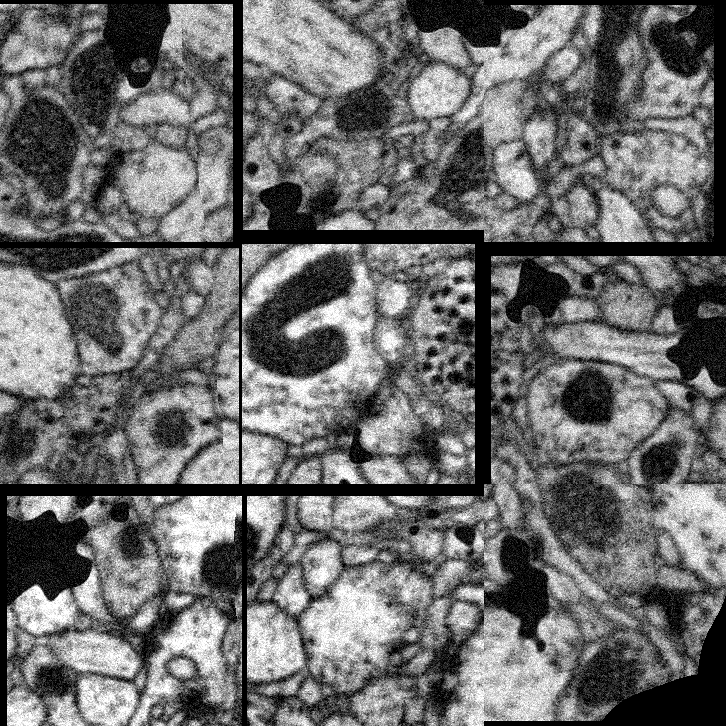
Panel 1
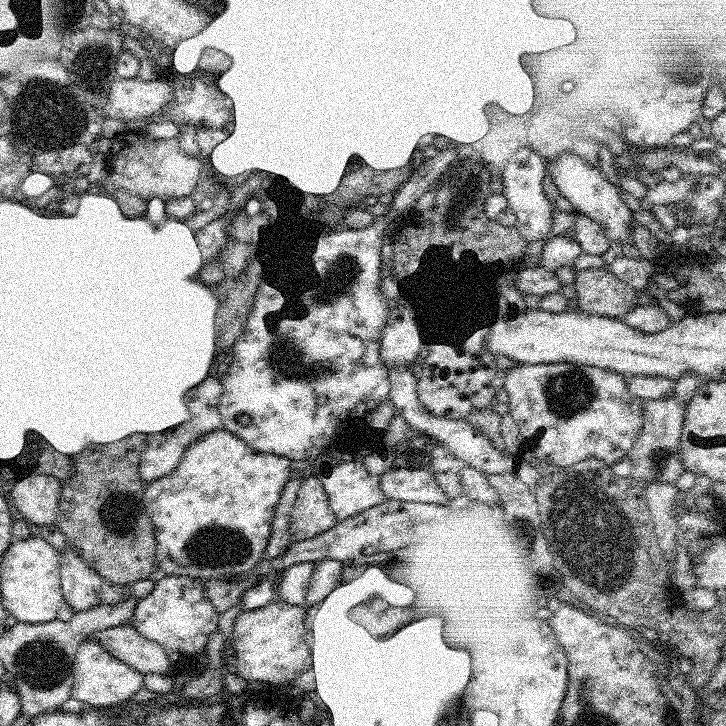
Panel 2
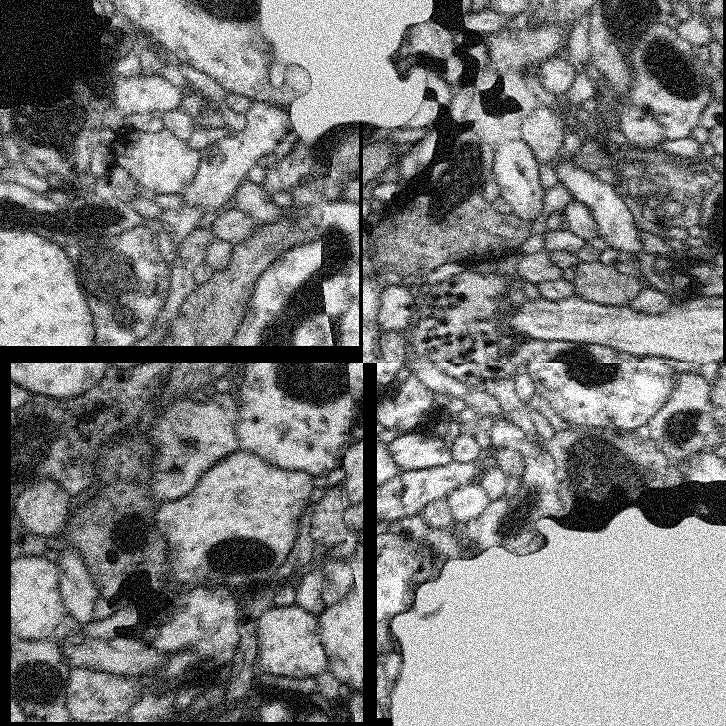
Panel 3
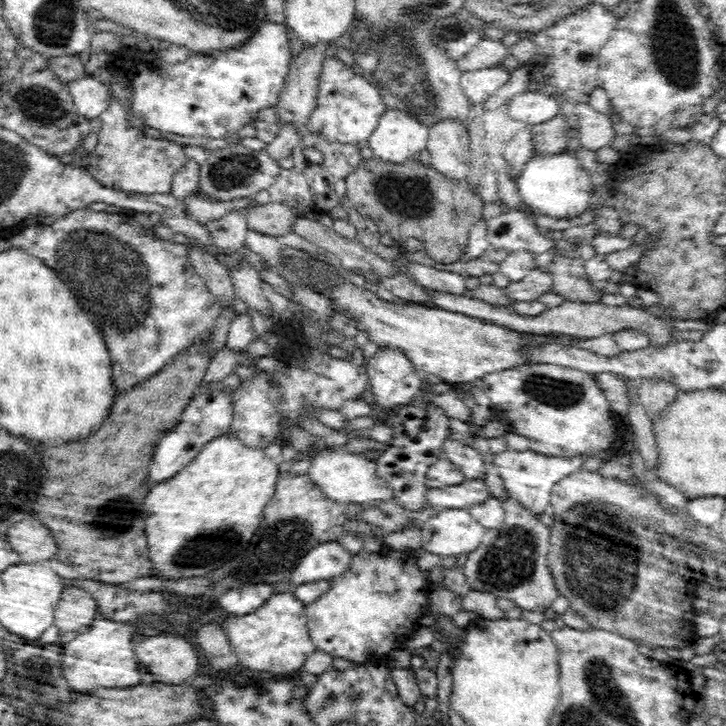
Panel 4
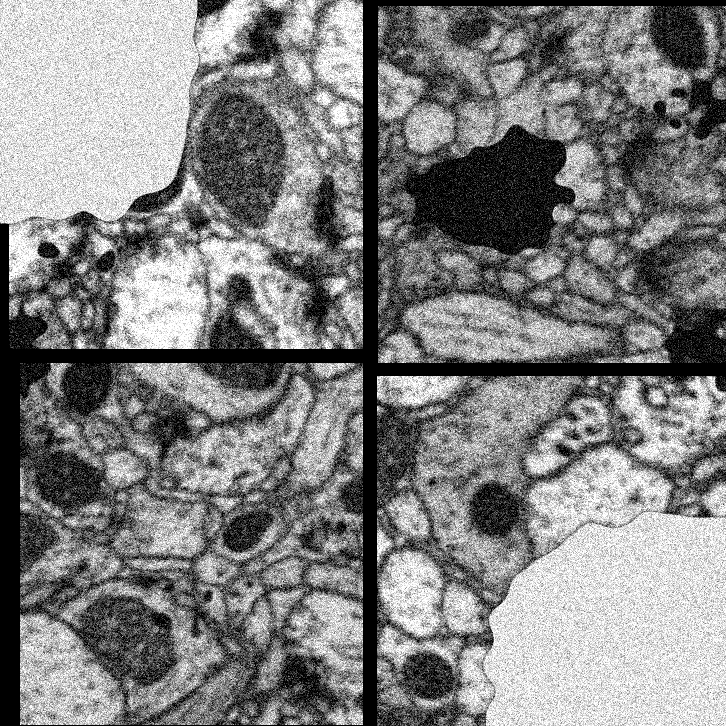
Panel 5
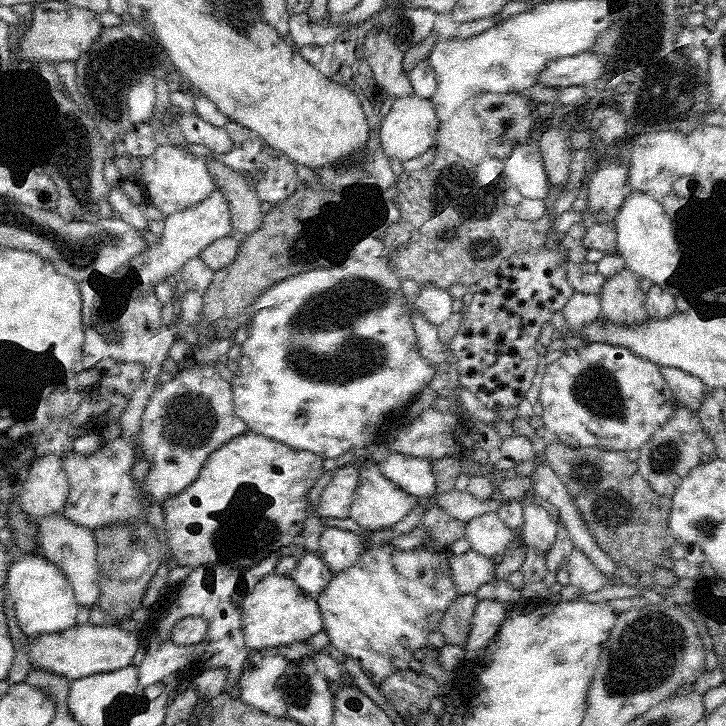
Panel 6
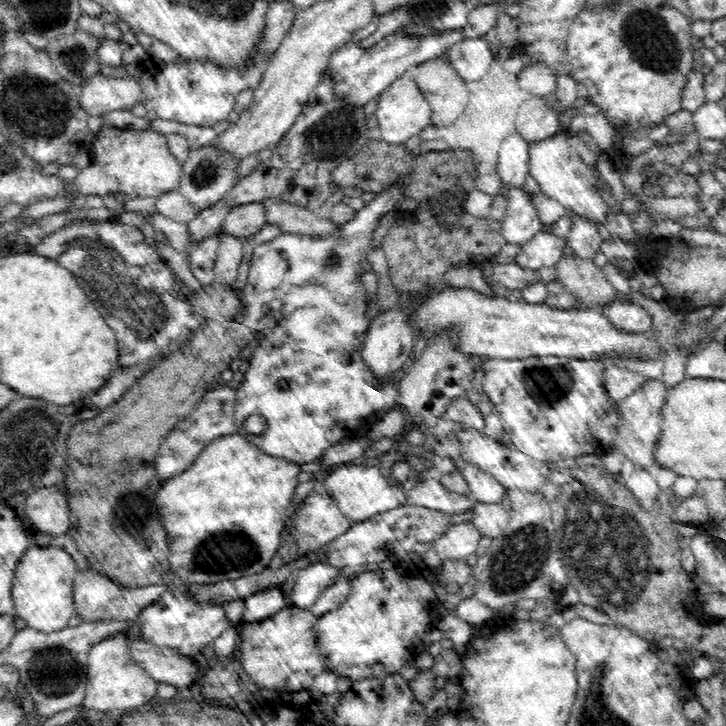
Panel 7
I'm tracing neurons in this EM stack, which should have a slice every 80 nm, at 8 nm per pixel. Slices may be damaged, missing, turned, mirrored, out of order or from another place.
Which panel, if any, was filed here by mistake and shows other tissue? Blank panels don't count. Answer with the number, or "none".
none

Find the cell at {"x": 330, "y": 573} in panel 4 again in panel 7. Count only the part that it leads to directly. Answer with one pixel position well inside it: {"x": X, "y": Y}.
{"x": 309, "y": 583}

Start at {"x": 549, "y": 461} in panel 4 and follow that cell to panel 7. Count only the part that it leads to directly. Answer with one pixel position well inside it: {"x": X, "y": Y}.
{"x": 514, "y": 469}

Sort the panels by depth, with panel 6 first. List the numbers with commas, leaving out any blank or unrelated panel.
6, 1, 3, 2, 7, 5, 4

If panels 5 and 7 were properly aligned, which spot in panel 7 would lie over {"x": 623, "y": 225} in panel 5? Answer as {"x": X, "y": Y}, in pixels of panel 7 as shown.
{"x": 609, "y": 219}

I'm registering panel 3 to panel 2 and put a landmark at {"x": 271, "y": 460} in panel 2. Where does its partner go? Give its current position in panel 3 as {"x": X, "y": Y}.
{"x": 291, "y": 475}

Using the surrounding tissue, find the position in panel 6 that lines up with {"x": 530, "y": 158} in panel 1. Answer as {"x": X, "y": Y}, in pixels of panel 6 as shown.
{"x": 547, "y": 159}

